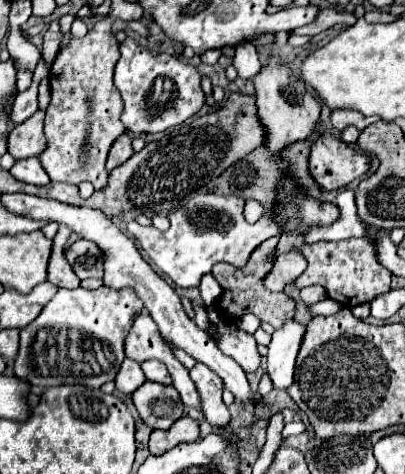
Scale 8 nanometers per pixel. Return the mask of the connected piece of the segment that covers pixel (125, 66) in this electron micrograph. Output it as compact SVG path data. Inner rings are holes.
M129 37L119 45L119 51L121 57L115 65L115 87L121 91L125 103L121 121L129 133L139 135L139 133L165 131L169 127L181 125L185 119L189 119L203 107L205 93L201 91L201 75L193 65L183 63L167 53L153 55ZM159 77L163 79L163 99L151 99L155 81ZM167 83L171 83L171 87Z

